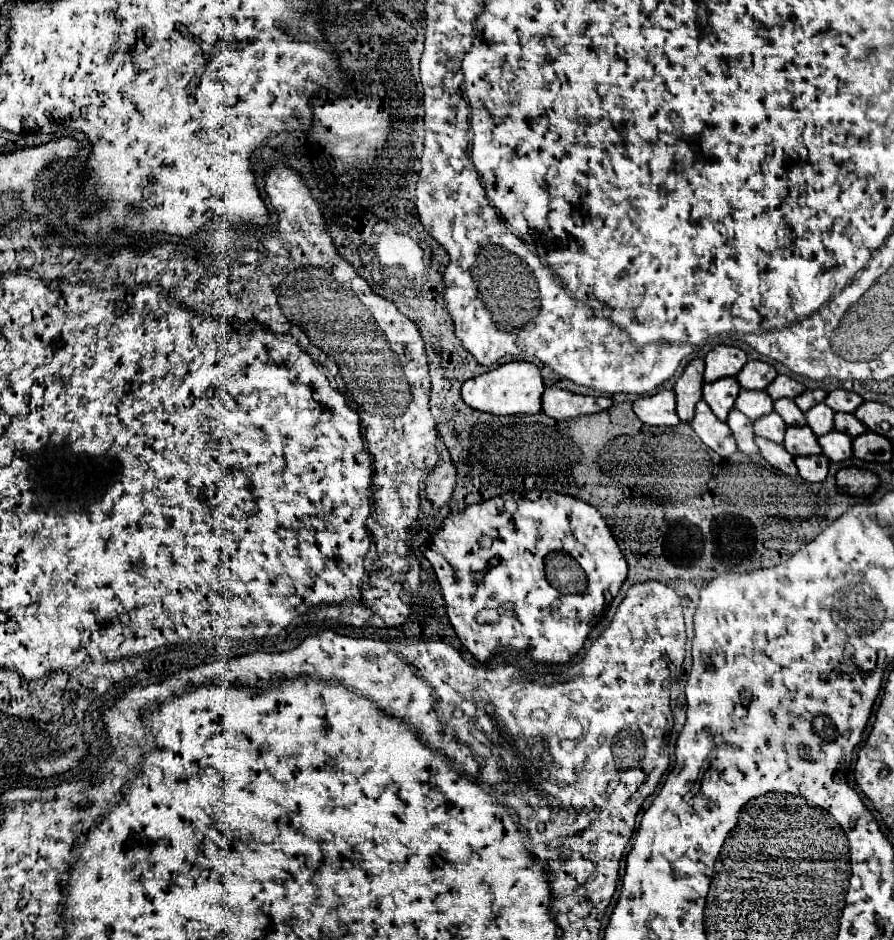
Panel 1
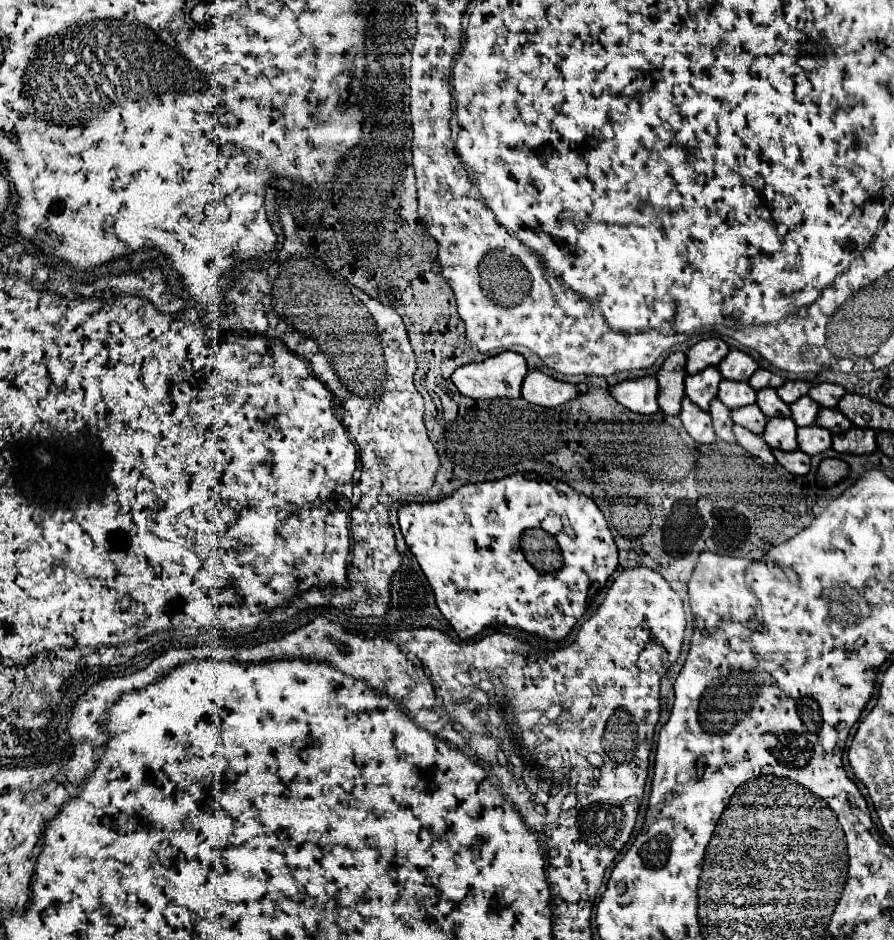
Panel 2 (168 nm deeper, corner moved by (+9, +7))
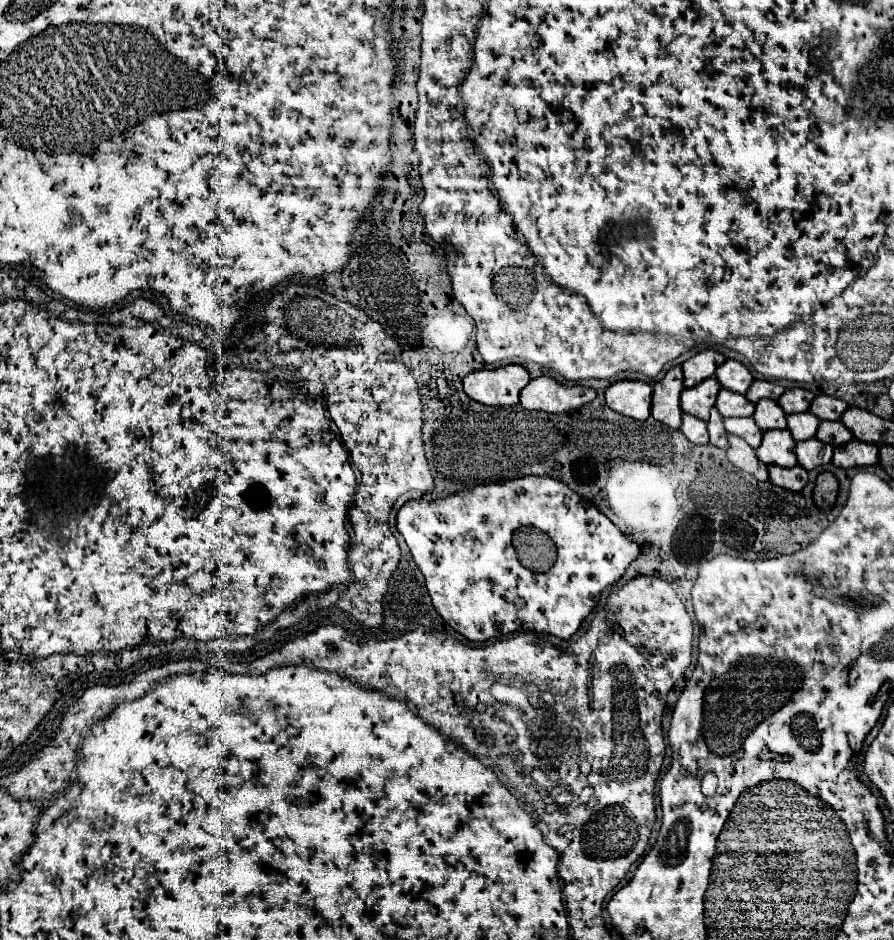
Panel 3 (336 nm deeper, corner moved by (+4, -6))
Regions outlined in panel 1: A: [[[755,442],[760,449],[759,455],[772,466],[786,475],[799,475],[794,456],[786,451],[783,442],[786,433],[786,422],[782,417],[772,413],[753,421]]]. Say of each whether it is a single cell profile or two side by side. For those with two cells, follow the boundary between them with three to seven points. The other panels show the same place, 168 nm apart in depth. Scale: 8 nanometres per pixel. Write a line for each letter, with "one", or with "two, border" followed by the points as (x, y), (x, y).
A: two, border (755, 436), (768, 438), (782, 444)

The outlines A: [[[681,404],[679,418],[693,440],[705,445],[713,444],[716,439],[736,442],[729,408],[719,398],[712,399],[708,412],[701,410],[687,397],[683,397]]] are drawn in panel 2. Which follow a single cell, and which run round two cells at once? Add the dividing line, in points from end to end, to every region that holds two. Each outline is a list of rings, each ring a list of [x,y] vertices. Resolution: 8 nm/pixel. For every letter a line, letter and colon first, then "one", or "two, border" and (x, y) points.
A: two, border (708, 412), (711, 428), (716, 438)

